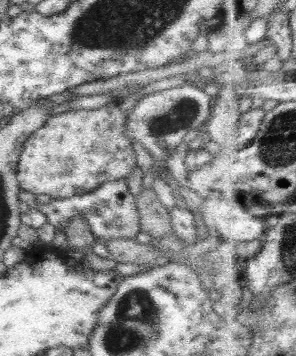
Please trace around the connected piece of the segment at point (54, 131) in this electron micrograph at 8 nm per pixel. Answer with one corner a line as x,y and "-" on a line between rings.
116,101
90,110
69,110
50,116
40,129
33,131
23,143
18,158
17,181
21,190
36,195
69,198
98,189
108,181
126,179
137,166
132,141
127,137
125,123
127,113
120,110

